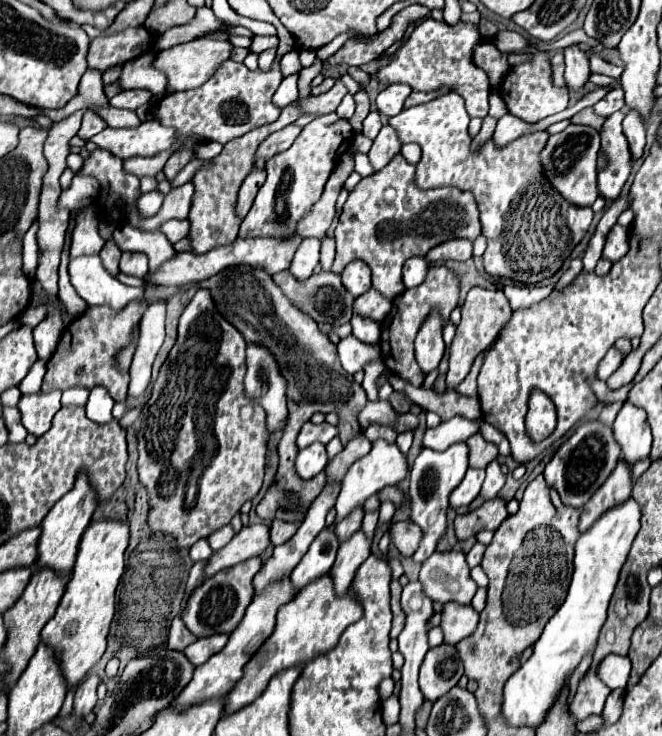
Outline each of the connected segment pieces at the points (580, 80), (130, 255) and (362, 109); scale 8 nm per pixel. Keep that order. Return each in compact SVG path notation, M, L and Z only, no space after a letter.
M577 46L565 48L565 82L571 90L581 90L589 82L589 58Z
M123 252L119 268L123 274L147 276L147 256L139 254L139 252Z
M359 84L359 86L361 86L361 90L353 96L353 98L355 98L357 108L355 108L353 118L349 120L349 124L353 126L353 130L355 130L355 132L361 132L361 122L363 122L363 120L365 120L365 116L369 114L369 98L367 98L367 94L365 94L365 86L363 86L363 84Z

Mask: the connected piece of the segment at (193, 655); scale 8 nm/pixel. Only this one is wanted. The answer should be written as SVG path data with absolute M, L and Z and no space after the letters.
M213 634L213 636L207 636L207 638L197 638L191 646L185 648L185 656L195 664L203 664L211 654L219 652L229 640L229 634Z

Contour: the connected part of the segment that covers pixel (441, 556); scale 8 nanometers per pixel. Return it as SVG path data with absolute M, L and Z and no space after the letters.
M449 550L449 552L433 552L421 564L419 582L423 584L423 592L431 600L437 600L441 604L445 604L449 600L459 602L459 604L469 604L471 598L473 598L473 594L475 594L475 590L477 590L477 584L469 576L469 566L465 562L465 554L463 552L455 552L455 550Z

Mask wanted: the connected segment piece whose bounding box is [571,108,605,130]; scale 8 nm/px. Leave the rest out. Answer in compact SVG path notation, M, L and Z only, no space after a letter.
M585 108L585 110L581 110L579 114L575 114L575 116L571 118L571 122L573 122L573 124L587 124L587 126L595 126L597 130L601 130L601 126L603 126L605 118L597 116L591 108Z

